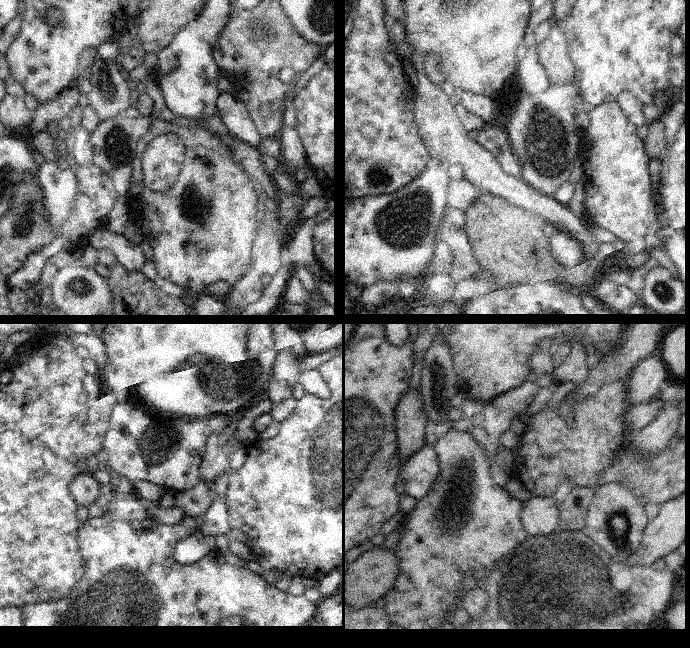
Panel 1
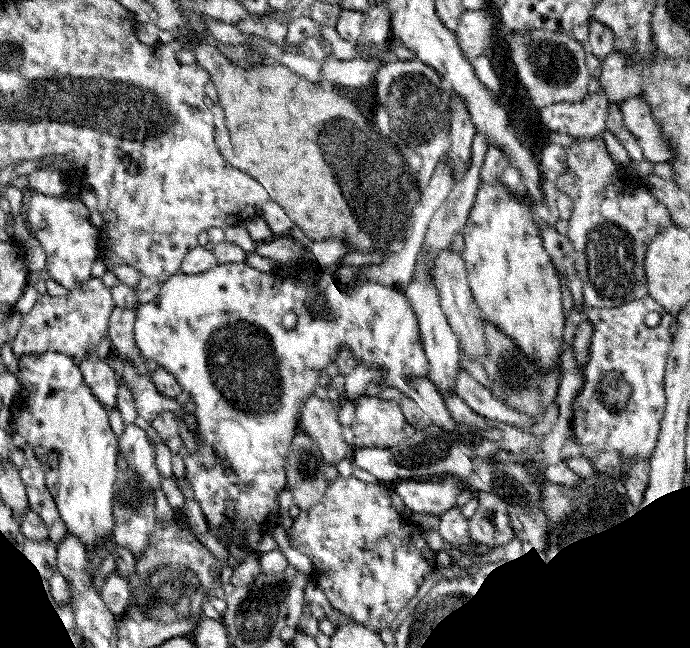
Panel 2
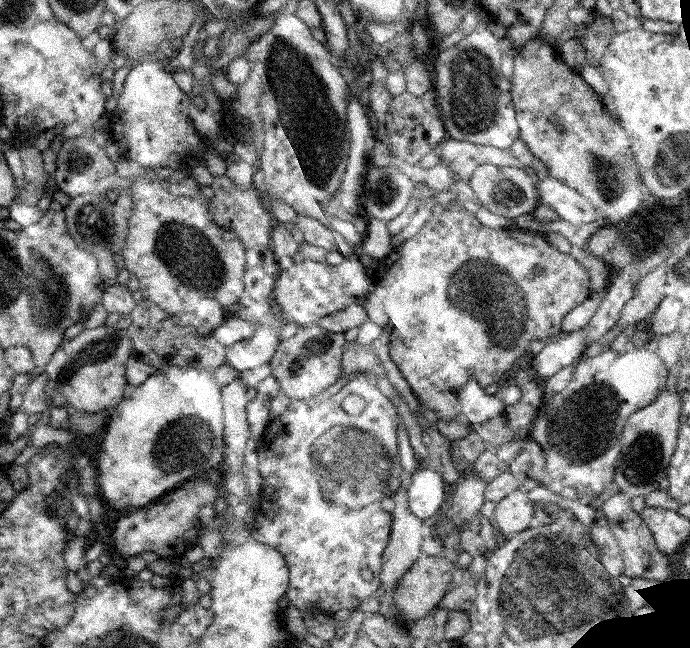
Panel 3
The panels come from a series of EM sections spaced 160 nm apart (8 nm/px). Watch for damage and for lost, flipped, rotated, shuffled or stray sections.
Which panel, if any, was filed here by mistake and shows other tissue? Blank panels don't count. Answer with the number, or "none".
2

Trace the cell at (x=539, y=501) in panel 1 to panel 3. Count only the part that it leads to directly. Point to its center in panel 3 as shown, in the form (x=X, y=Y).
(x=515, y=514)

